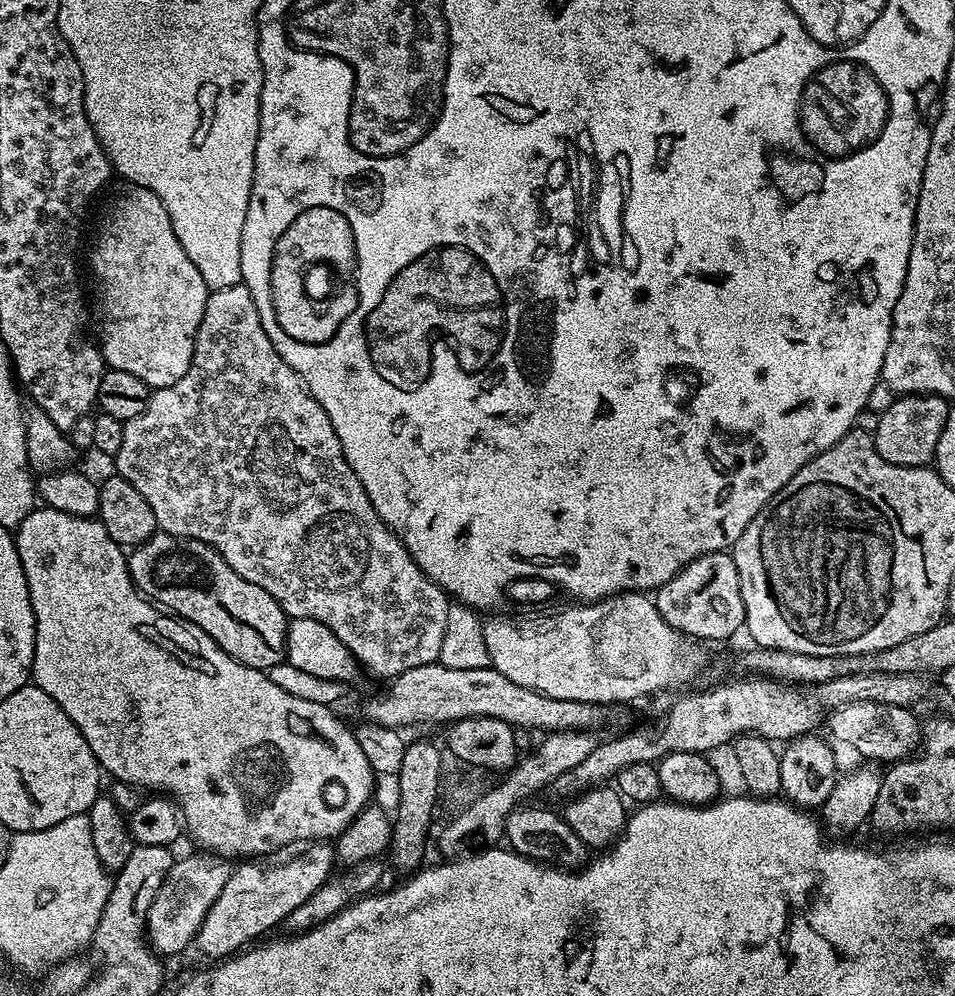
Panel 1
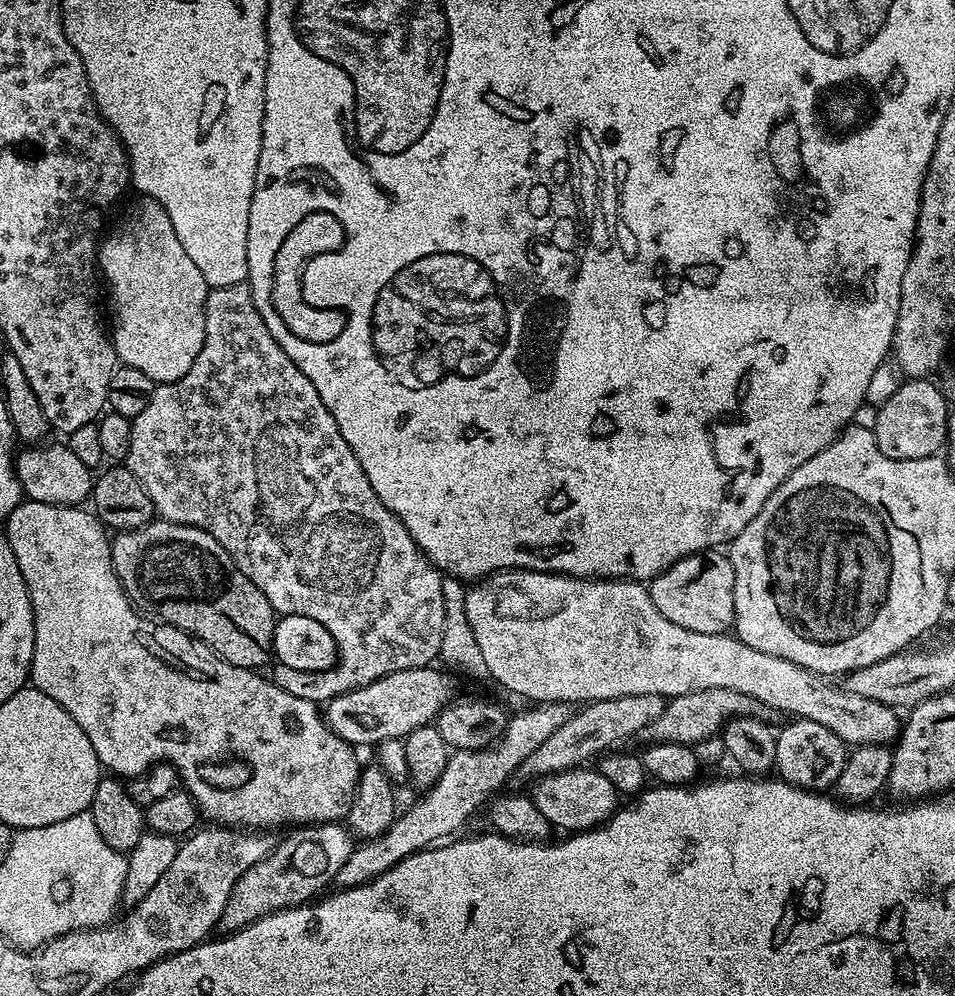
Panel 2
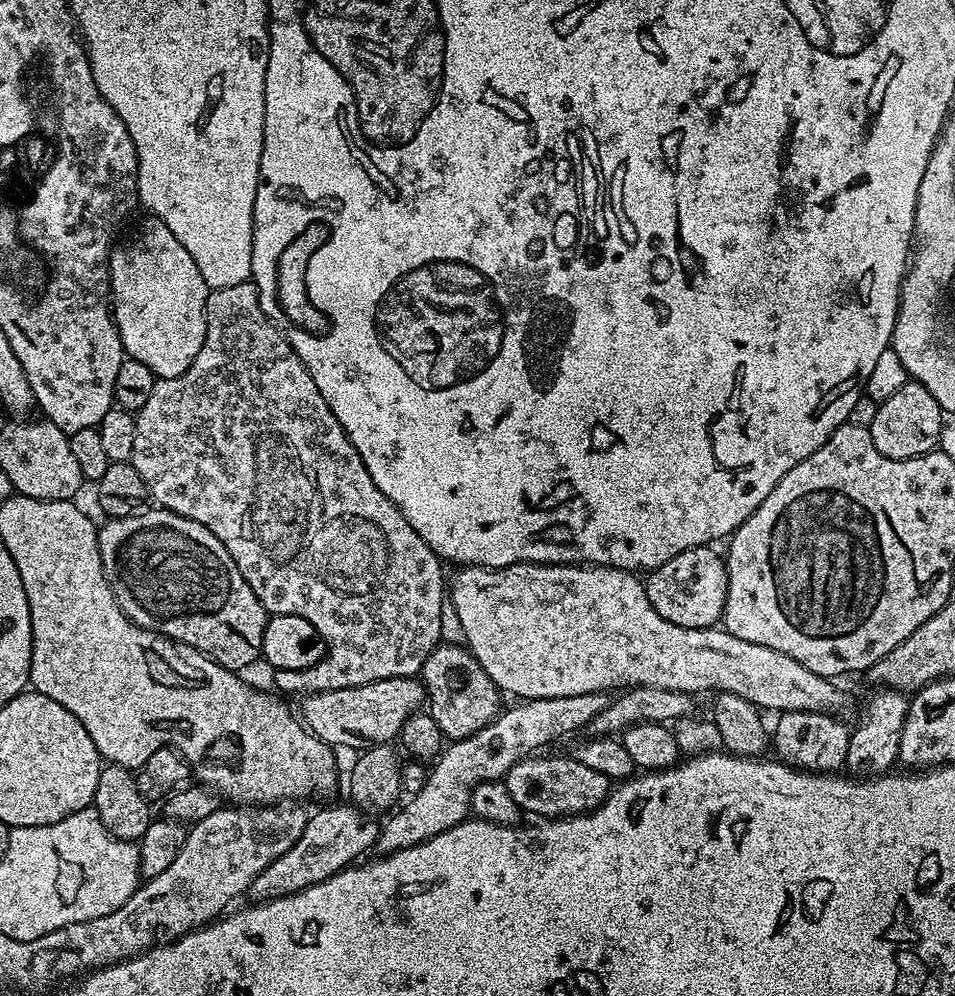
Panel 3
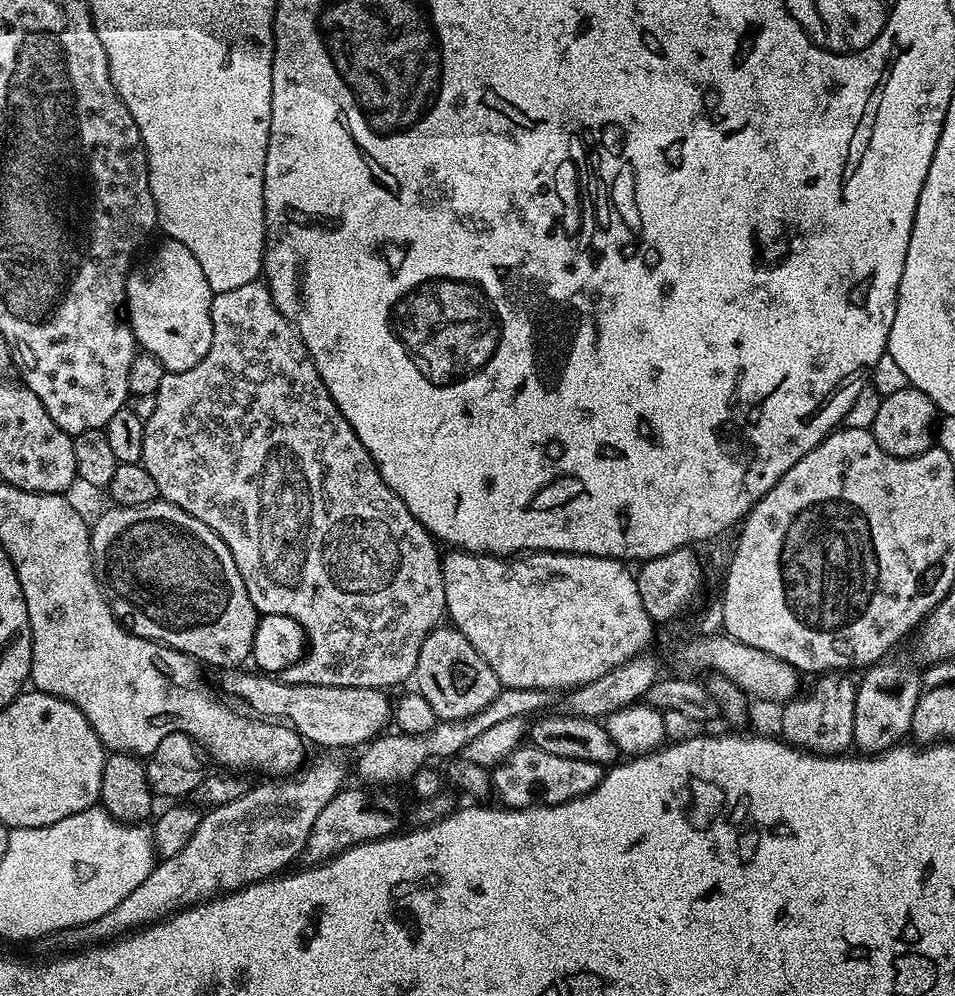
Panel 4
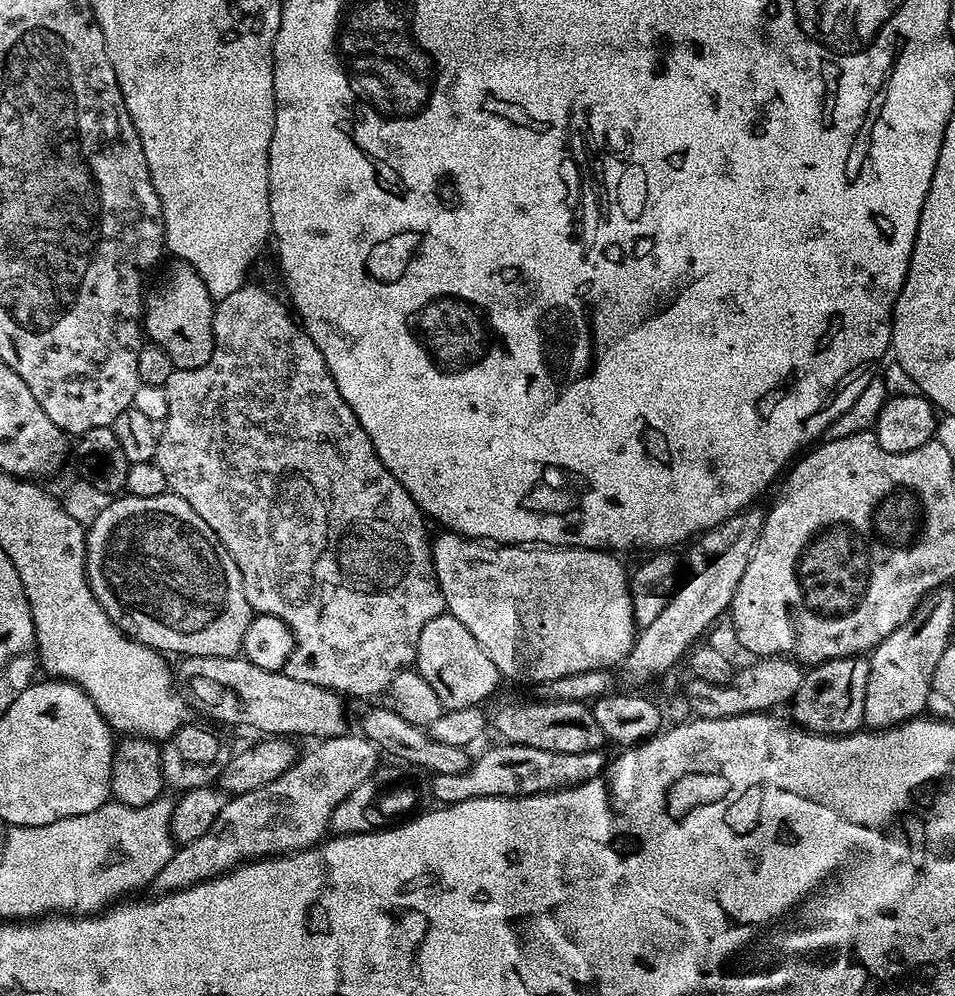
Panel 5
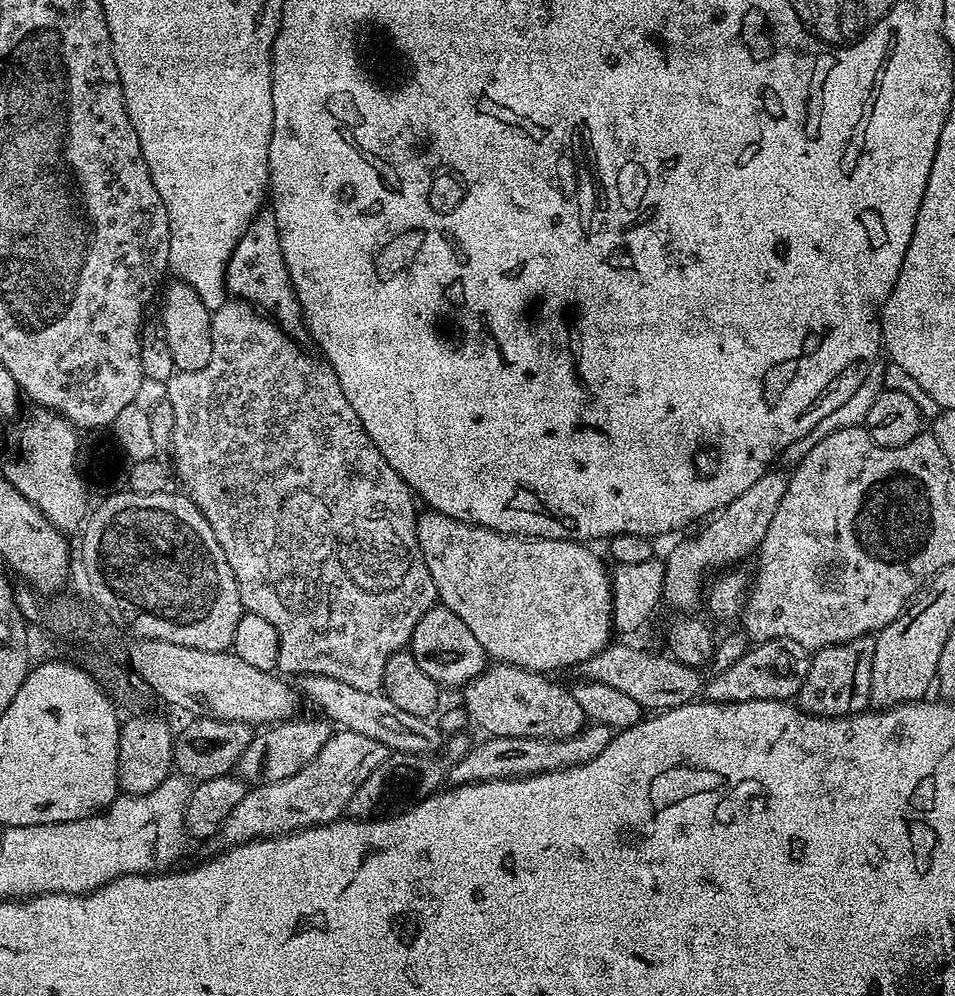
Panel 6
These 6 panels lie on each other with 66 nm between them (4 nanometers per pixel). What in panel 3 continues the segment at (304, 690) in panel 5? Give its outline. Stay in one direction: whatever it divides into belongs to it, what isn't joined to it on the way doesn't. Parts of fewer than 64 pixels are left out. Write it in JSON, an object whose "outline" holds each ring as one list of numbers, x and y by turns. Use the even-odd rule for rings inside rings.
{"outline":[[403,676,303,697,301,704,304,705,298,708,298,712,304,727,309,728,322,742,337,749,365,750,373,745,395,741,404,723,415,712,421,711,425,700,423,683,411,676]]}

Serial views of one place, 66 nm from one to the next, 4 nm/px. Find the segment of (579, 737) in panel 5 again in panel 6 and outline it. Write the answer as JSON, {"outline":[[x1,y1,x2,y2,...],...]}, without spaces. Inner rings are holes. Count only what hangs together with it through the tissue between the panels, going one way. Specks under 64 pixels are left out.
{"outline":[[492,662,479,672,470,683,462,689,464,701,462,707,467,719,472,720,488,736,505,736,506,738,538,738,539,740,561,740,578,734,586,727,586,717,582,706,574,702,571,687,558,684,543,672,531,672,513,664]]}

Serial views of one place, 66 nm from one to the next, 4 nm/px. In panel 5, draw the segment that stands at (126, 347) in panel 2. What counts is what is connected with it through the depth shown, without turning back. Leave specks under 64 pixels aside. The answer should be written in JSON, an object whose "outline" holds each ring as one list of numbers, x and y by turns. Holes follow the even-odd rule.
{"outline":[[173,263,172,273,164,284,147,293,144,301,142,328,151,343,162,346,170,354,177,369,197,368,210,362,212,353,212,314,214,301,206,290,206,282,190,265]]}

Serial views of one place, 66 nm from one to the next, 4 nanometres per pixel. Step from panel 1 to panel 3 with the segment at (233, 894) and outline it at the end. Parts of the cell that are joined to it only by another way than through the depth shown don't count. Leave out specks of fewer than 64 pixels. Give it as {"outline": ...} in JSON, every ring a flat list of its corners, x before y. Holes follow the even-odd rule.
{"outline":[[351,803,332,804,329,808,313,811,306,822,306,830,282,858,278,858,249,886,247,895,256,902,293,896,306,886,314,886,330,878,343,868,355,865,363,852,372,852,380,833,380,824,371,815]]}

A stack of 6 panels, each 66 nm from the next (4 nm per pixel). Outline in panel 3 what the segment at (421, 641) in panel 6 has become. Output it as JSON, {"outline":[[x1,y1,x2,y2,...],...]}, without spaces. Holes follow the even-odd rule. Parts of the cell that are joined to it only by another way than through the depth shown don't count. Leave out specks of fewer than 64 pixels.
{"outline":[[437,644,422,669,426,711,434,718,434,722,438,722,438,730,442,735,452,742,478,734,487,724,494,723,502,711,502,693,490,674,482,670,478,658,474,658,467,647,457,644]]}

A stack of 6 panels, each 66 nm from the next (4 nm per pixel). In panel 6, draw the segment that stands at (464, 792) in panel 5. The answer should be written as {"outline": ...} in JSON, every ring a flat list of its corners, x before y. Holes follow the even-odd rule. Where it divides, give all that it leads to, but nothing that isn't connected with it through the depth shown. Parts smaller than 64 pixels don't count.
{"outline":[[589,723,581,732,570,738,561,740,539,740,538,738,506,738,505,736,488,736,484,741,473,743,471,750,462,757,457,764,453,764,448,770,447,783,452,786,461,784,477,784,483,780,514,780,518,776,537,776,543,772,557,772,559,768,569,768,590,762,612,740,613,729,605,724]]}

